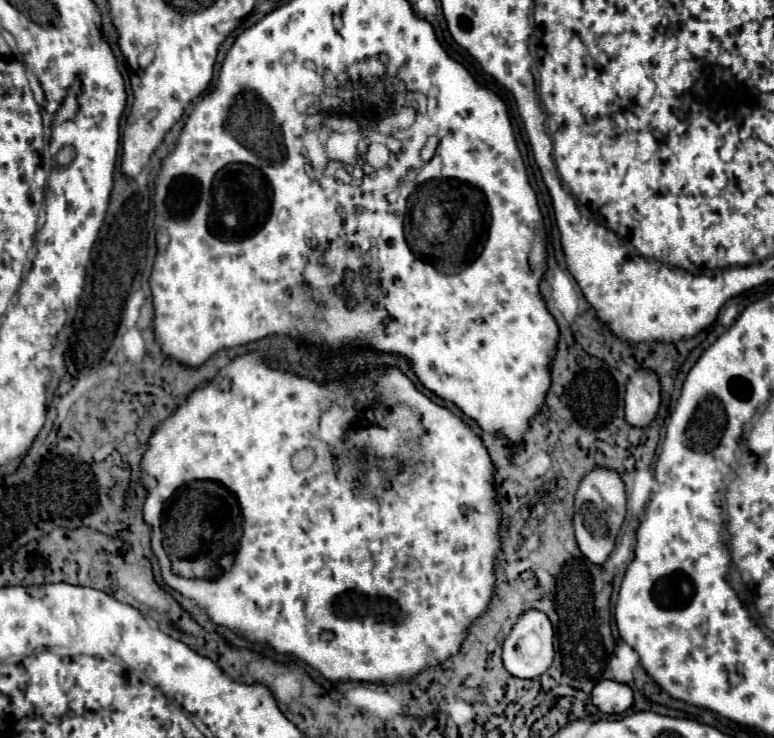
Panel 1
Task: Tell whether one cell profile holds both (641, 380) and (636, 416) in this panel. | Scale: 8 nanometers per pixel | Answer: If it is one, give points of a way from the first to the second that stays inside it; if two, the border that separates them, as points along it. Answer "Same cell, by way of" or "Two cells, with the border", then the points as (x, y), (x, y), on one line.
Same cell, by way of (633, 398)

